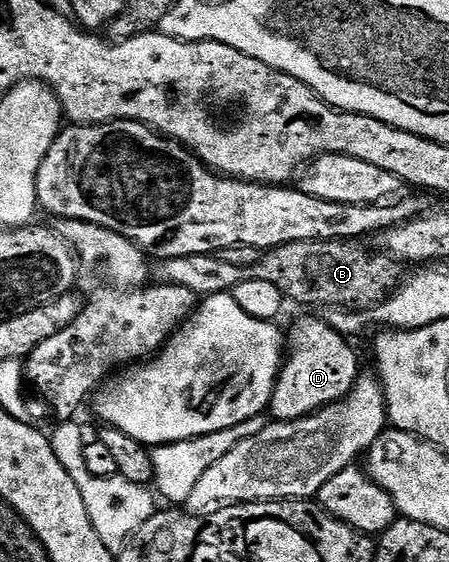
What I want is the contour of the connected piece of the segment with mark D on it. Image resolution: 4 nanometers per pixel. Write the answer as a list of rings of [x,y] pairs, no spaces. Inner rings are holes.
[[[325,318],[298,319],[288,327],[288,350],[270,398],[268,415],[283,423],[308,417],[314,411],[347,398],[358,380],[358,355],[349,338],[330,328]]]

